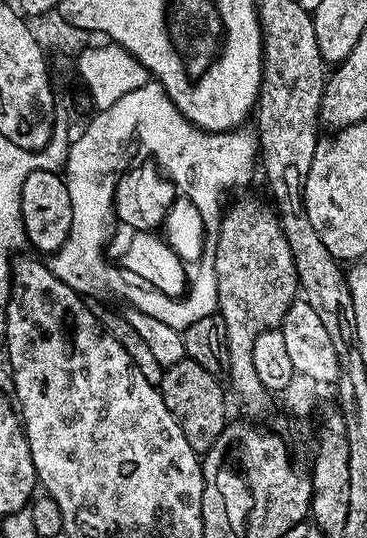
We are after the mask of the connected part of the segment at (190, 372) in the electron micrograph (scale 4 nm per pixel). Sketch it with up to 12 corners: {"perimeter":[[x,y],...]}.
{"perimeter":[[184,359],[158,389],[206,454],[229,422],[220,377]]}

